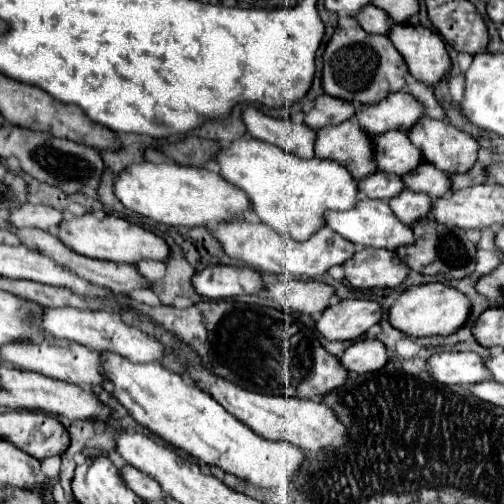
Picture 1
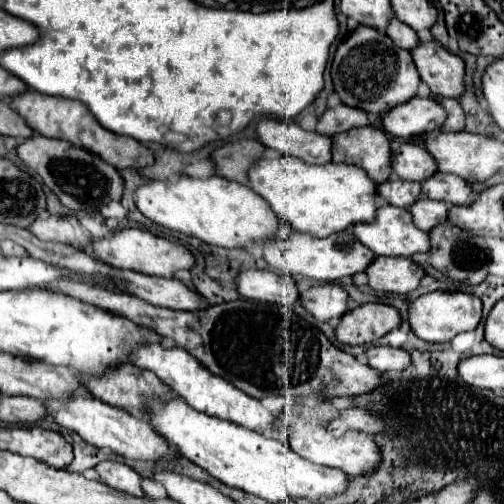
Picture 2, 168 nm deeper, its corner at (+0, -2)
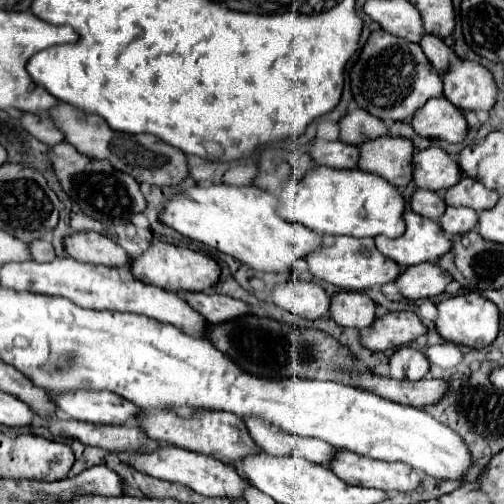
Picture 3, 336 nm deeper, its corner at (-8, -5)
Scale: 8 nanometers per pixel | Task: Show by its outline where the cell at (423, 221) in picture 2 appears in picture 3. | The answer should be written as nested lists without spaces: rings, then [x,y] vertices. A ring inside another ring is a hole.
[[[448,207],[440,225],[450,235],[462,235],[478,225],[478,213],[468,207]]]

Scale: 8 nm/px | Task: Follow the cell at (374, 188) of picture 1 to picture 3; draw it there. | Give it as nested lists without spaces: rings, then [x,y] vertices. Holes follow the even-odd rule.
[[[416,189],[410,207],[418,215],[434,219],[434,221],[438,221],[446,211],[444,197],[440,193],[436,193],[436,191],[428,191],[428,189]]]

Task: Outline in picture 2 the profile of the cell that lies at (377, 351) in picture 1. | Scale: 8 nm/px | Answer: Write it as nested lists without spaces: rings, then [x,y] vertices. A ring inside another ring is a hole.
[[[372,346],[366,350],[366,358],[368,358],[368,366],[378,372],[400,372],[410,362],[406,350],[392,346]]]

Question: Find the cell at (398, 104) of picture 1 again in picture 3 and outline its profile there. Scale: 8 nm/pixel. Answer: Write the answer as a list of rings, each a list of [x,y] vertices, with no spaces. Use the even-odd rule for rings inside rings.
[[[446,97],[430,99],[412,119],[412,127],[426,139],[460,143],[468,133],[464,111],[454,107]]]

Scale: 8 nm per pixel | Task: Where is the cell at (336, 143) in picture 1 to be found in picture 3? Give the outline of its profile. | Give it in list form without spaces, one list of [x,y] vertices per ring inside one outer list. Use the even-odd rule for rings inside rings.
[[[384,135],[364,143],[358,167],[376,173],[396,187],[406,187],[412,181],[412,155],[414,145],[406,137]]]

